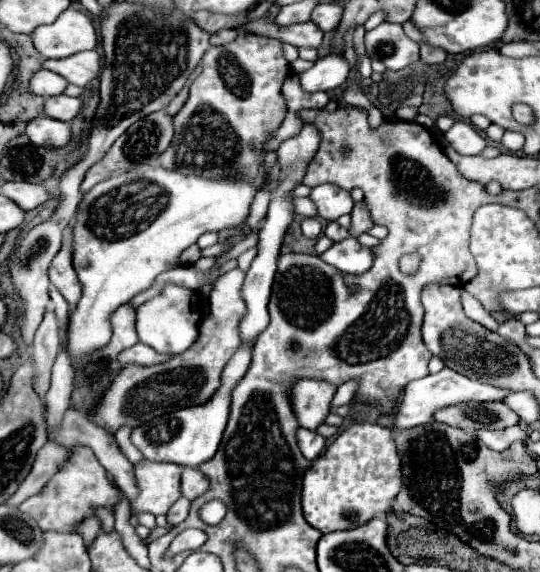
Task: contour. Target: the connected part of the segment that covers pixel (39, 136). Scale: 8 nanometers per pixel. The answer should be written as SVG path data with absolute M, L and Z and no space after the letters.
M40 115L26 123L26 135L40 147L62 147L70 141L70 125L58 119Z

